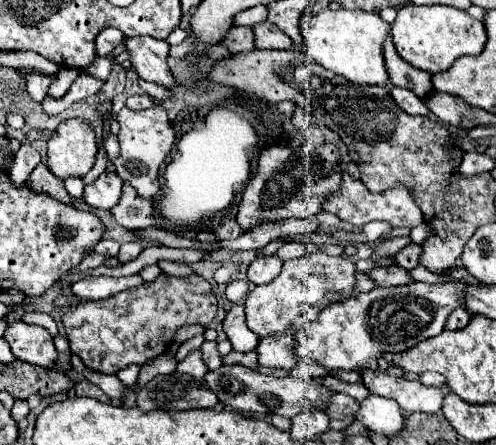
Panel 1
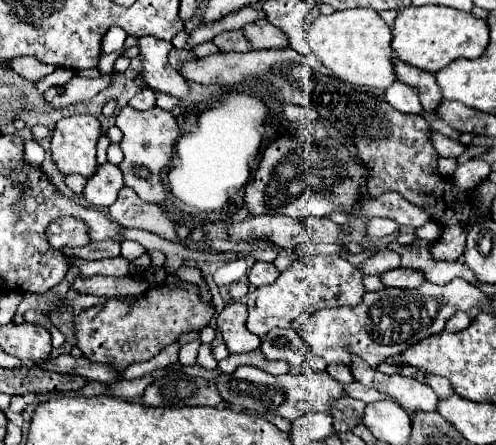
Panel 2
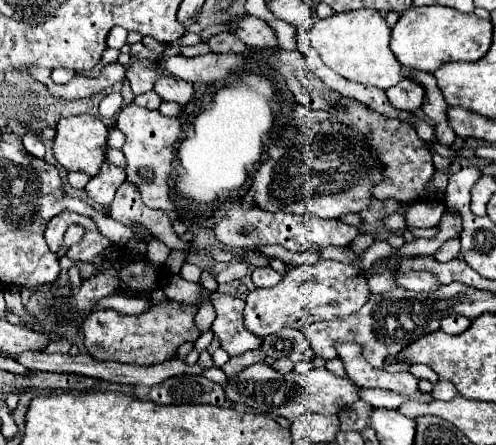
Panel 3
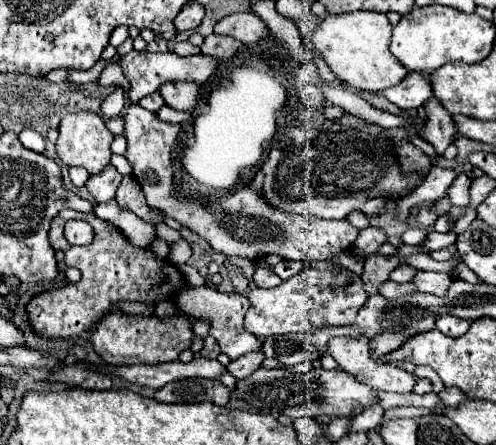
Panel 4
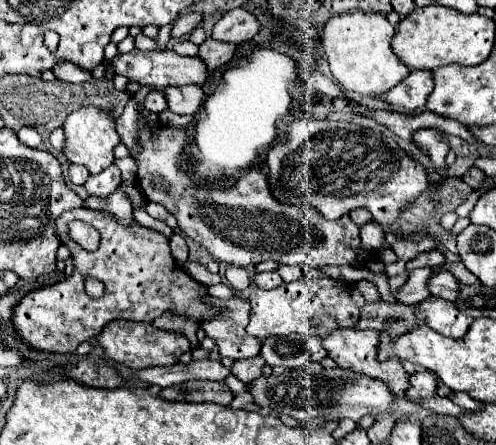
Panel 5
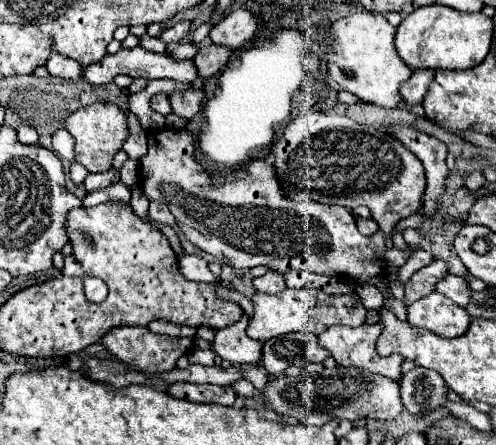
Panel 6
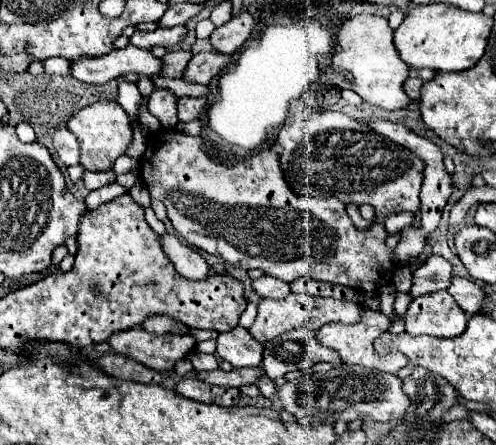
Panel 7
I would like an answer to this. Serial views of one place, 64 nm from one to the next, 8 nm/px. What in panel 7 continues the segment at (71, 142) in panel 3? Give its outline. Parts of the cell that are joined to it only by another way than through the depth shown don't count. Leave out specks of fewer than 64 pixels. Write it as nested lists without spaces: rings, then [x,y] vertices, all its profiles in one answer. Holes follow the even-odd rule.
[[[94,102],[92,106],[82,108],[68,120],[68,130],[80,142],[80,164],[90,172],[110,170],[114,160],[126,152],[132,140],[130,118],[118,102]]]

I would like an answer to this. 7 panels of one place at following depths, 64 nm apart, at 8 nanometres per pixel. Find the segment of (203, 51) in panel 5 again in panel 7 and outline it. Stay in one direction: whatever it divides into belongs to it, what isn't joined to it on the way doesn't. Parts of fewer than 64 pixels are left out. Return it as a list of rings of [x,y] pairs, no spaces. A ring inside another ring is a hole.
[[[200,52],[196,54],[186,70],[184,70],[184,80],[196,82],[196,84],[208,84],[216,74],[222,72],[222,68],[228,64],[228,56],[222,52]]]

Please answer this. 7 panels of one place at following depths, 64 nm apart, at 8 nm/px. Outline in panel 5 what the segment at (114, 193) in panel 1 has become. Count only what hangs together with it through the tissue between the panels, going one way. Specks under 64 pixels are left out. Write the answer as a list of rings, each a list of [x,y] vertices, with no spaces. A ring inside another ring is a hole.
[[[112,164],[108,170],[96,174],[96,176],[90,176],[84,184],[84,188],[88,190],[90,196],[100,196],[100,198],[106,198],[110,196],[118,186],[120,186],[122,178],[120,178],[120,170]]]

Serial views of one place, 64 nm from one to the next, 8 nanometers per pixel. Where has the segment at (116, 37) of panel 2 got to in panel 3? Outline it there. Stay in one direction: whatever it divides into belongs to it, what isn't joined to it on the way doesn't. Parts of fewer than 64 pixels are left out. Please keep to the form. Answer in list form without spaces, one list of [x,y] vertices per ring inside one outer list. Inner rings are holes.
[[[112,28],[108,38],[106,38],[106,46],[120,50],[126,44],[126,36],[128,36],[128,30],[124,30],[124,28]]]

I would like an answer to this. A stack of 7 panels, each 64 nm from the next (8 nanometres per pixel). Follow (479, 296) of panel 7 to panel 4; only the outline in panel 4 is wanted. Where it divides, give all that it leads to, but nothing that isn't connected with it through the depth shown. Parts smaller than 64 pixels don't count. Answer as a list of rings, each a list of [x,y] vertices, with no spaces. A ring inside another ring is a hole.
[[[418,272],[412,278],[412,284],[418,292],[428,292],[434,296],[444,296],[448,290],[448,284],[452,284],[452,278],[442,272]]]

